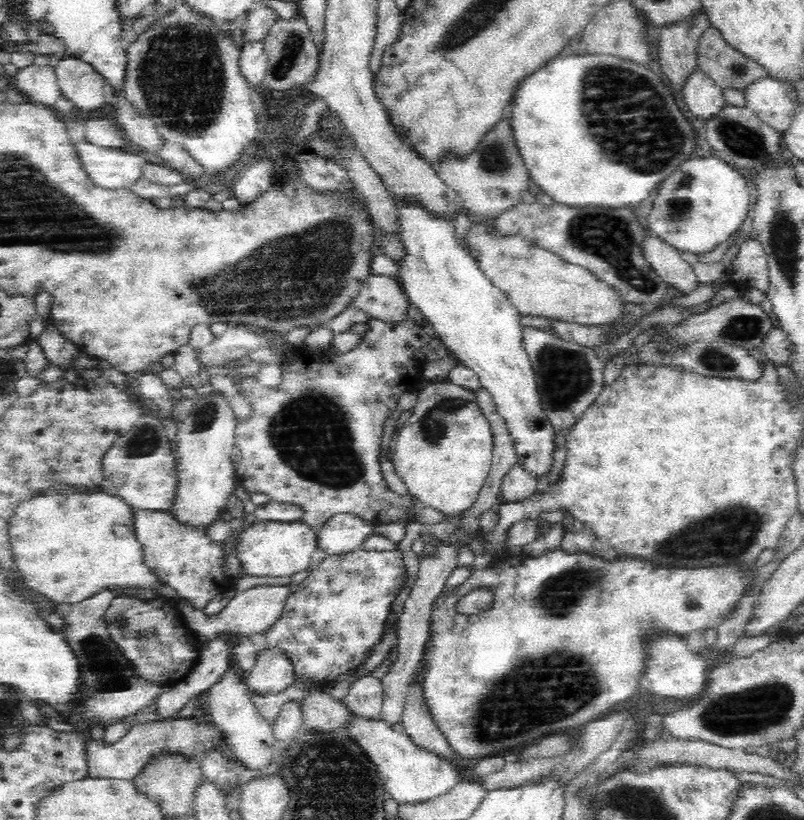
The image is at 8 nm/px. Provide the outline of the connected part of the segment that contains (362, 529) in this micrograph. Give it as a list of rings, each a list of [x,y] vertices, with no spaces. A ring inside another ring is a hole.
[[[334,514],[320,530],[316,533],[316,546],[318,550],[324,550],[329,555],[340,555],[361,549],[361,544],[364,543],[373,533],[374,528],[371,522],[363,520],[356,514]]]

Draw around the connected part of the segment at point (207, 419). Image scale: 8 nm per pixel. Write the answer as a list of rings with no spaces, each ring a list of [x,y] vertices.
[[[219,391],[195,399],[189,415],[179,422],[175,436],[175,467],[177,476],[176,498],[169,513],[180,525],[206,528],[217,522],[222,508],[230,496],[238,490],[238,471],[230,452],[235,446],[236,414]]]

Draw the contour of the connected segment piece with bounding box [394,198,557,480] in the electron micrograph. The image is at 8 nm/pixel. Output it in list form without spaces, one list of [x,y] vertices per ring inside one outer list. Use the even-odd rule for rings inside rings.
[[[395,198],[394,203],[398,207],[398,217],[401,218],[399,237],[407,250],[406,258],[398,261],[401,266],[398,280],[407,299],[421,311],[426,321],[433,324],[437,337],[448,347],[450,354],[455,355],[460,364],[473,370],[481,382],[481,388],[491,394],[496,412],[504,420],[508,436],[512,439],[517,463],[536,480],[542,476],[546,478],[554,470],[554,438],[557,432],[544,409],[539,391],[541,384],[521,339],[521,314],[508,297],[486,278],[476,259],[458,244],[454,222],[446,222],[416,206],[397,204]]]

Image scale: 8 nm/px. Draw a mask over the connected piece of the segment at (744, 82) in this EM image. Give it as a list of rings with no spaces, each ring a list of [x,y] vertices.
[[[711,25],[701,35],[700,42],[697,44],[696,55],[697,70],[722,90],[733,89],[745,91],[748,89],[748,86],[757,81],[765,80],[768,77],[768,73],[762,69],[762,66],[756,61],[744,57],[738,50],[732,49],[721,38],[720,32]]]

